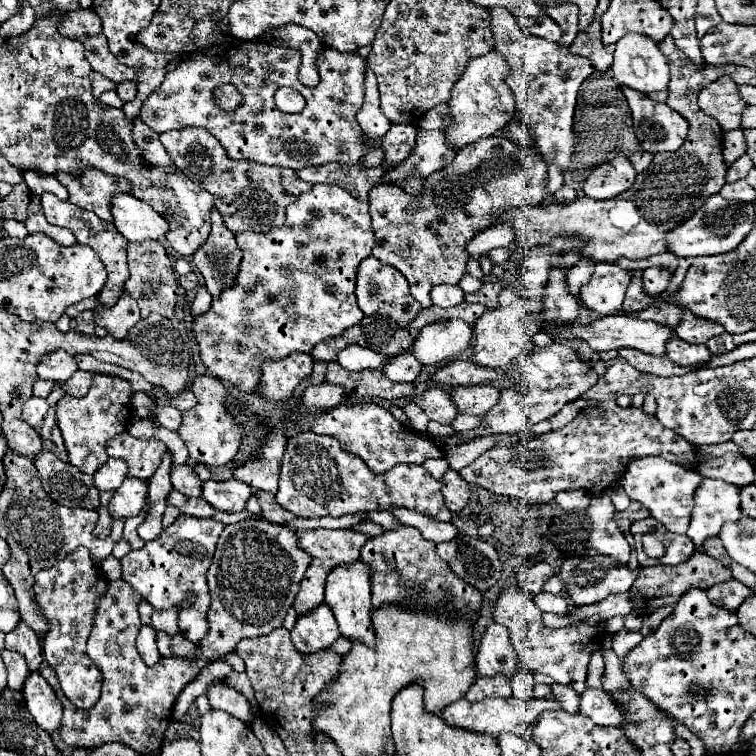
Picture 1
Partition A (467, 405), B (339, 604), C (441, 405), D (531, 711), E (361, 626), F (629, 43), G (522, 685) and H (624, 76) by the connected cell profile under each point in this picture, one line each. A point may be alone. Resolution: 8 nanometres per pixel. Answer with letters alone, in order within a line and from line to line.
A
B E
C
D
F H
G

